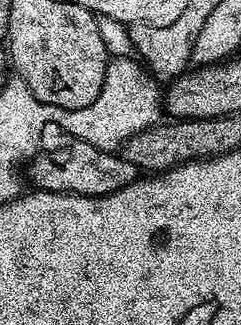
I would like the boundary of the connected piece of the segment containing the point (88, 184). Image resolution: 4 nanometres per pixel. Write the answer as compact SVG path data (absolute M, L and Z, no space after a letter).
M74 139L66 142L60 149L40 151L31 158L25 173L31 176L36 190L44 193L76 193L86 197L109 195L121 187L131 185L140 176L141 171L115 151L98 149L93 143Z

